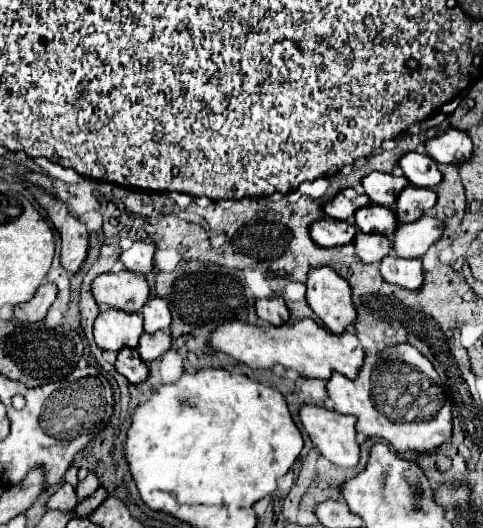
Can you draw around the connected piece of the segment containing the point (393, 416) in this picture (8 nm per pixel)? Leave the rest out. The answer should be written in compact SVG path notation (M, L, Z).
M395 345L389 347L377 355L367 355L365 365L355 381L335 373L327 381L327 393L335 403L335 411L343 415L355 415L357 417L357 433L365 437L379 437L387 441L397 453L433 453L433 449L439 449L445 441L449 441L449 435L453 435L453 415L451 415L451 401L445 395L445 389L441 385L441 377L431 365L427 357L423 357L415 347L411 345Z

